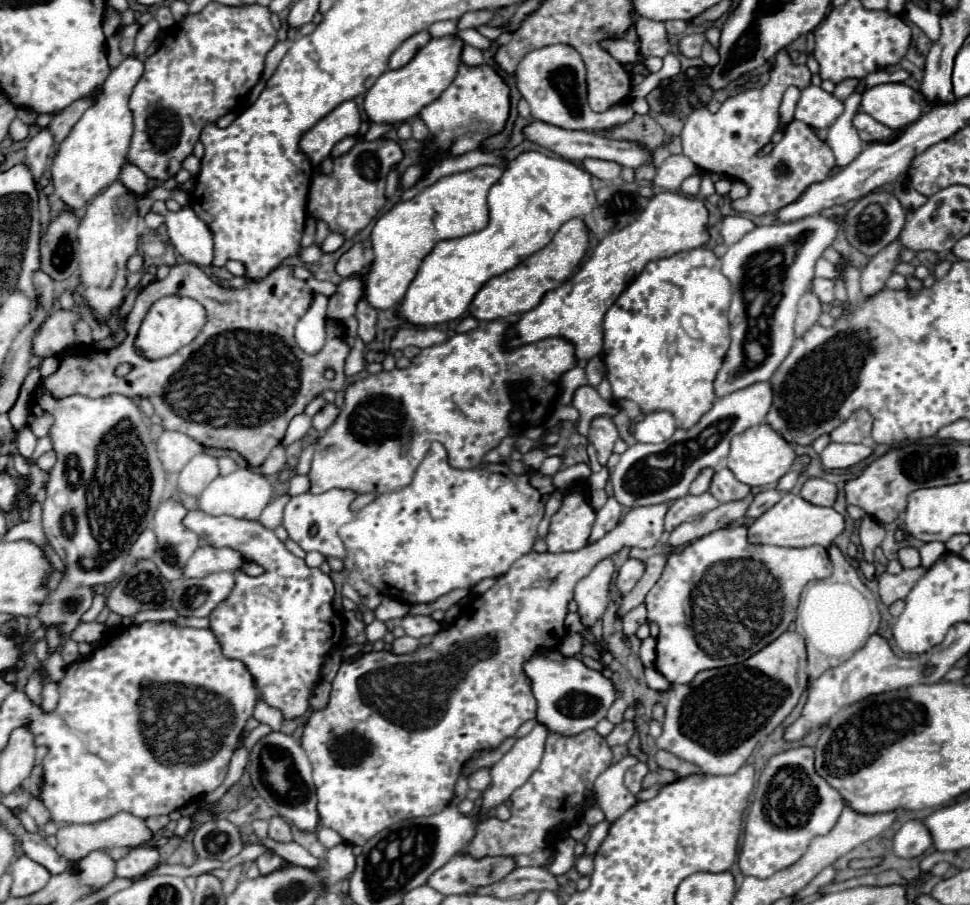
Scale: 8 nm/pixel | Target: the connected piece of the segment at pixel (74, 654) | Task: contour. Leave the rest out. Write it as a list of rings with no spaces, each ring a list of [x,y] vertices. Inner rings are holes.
[[[68,639],[64,642],[60,654],[67,665],[70,665],[80,659],[78,643]]]

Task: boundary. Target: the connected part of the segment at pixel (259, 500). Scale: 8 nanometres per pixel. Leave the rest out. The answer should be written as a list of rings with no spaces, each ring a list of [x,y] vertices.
[[[239,468],[229,476],[217,476],[199,496],[199,508],[211,516],[227,514],[227,516],[245,518],[245,520],[257,520],[263,508],[269,504],[271,494],[273,494],[273,488],[263,474],[255,474],[249,468]]]

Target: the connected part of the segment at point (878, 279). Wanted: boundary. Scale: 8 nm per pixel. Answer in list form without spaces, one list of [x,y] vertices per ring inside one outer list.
[[[897,238],[887,248],[883,248],[881,252],[877,252],[875,256],[869,258],[867,266],[861,272],[861,292],[865,298],[875,296],[877,292],[881,292],[885,288],[887,278],[895,272],[895,266],[899,264],[901,250],[903,250],[903,244]]]

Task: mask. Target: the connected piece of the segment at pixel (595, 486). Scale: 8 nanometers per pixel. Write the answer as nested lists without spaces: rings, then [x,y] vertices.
[[[605,466],[599,472],[592,473],[588,478],[588,484],[591,491],[604,489],[609,480],[609,471]]]

